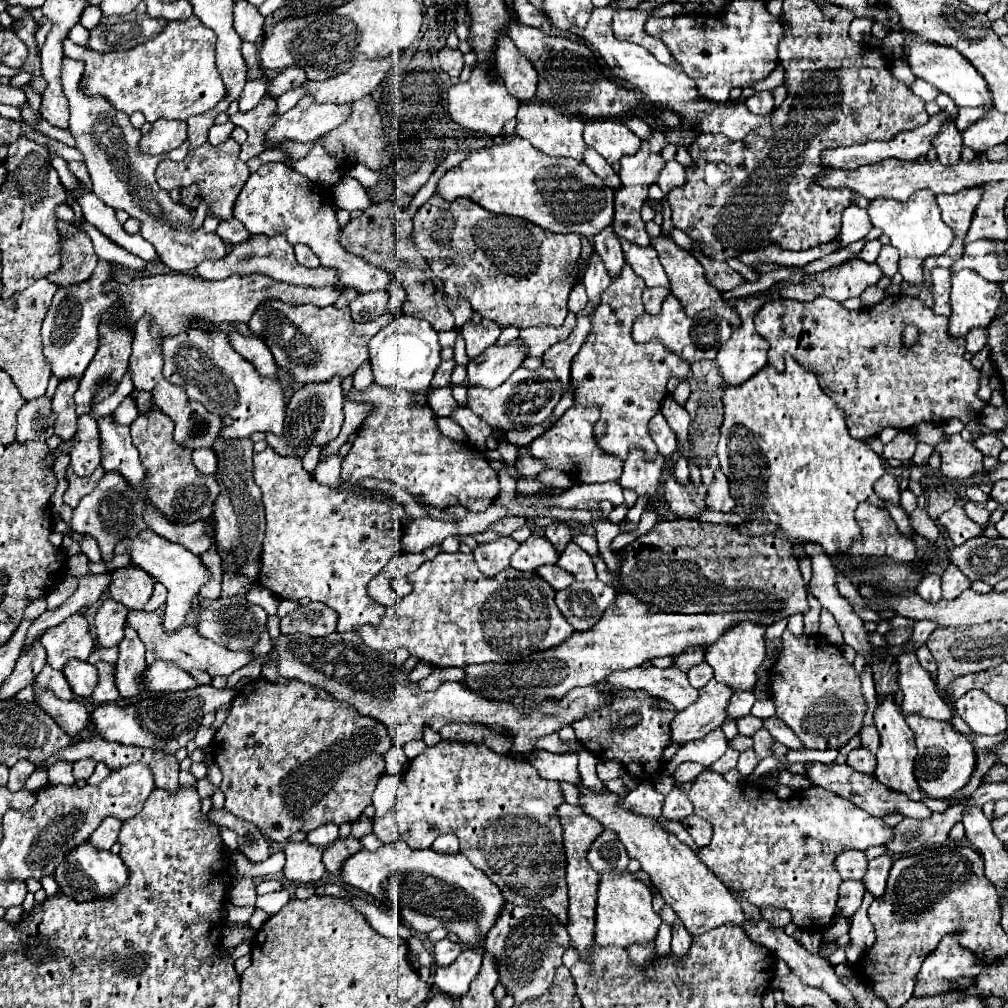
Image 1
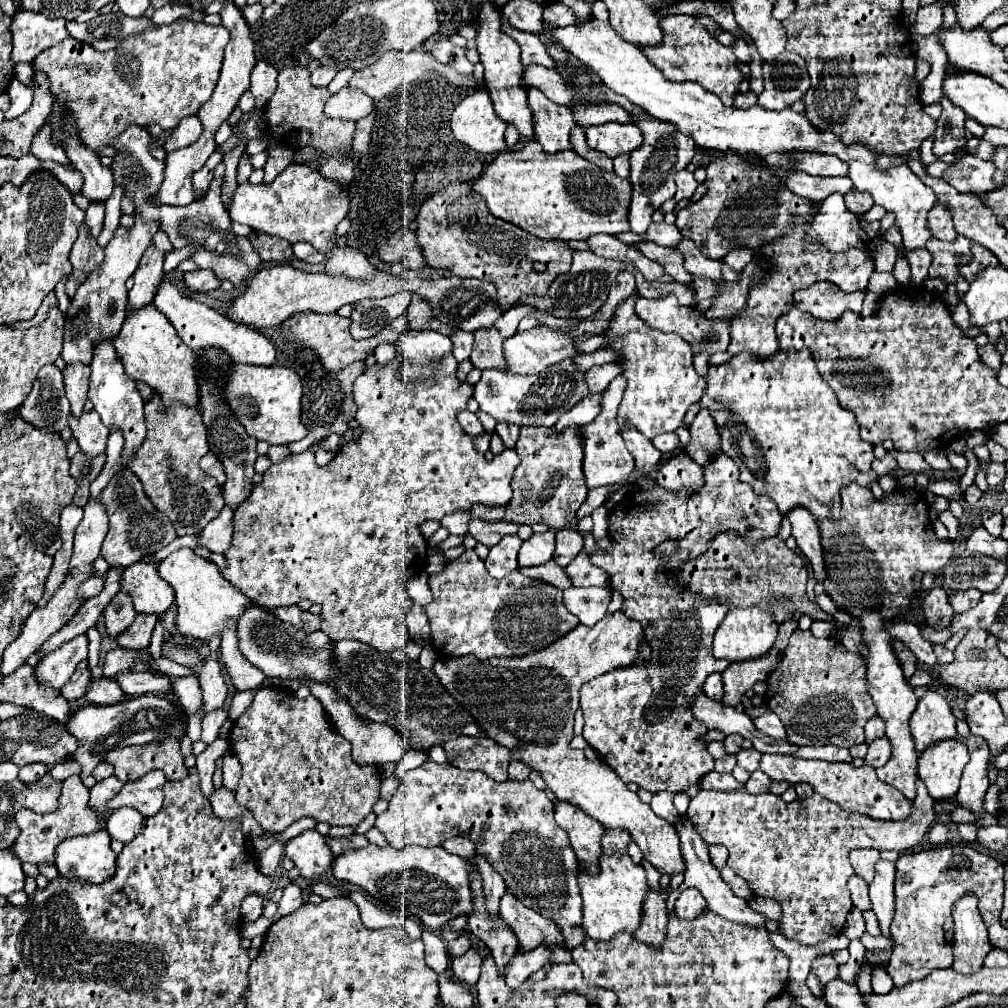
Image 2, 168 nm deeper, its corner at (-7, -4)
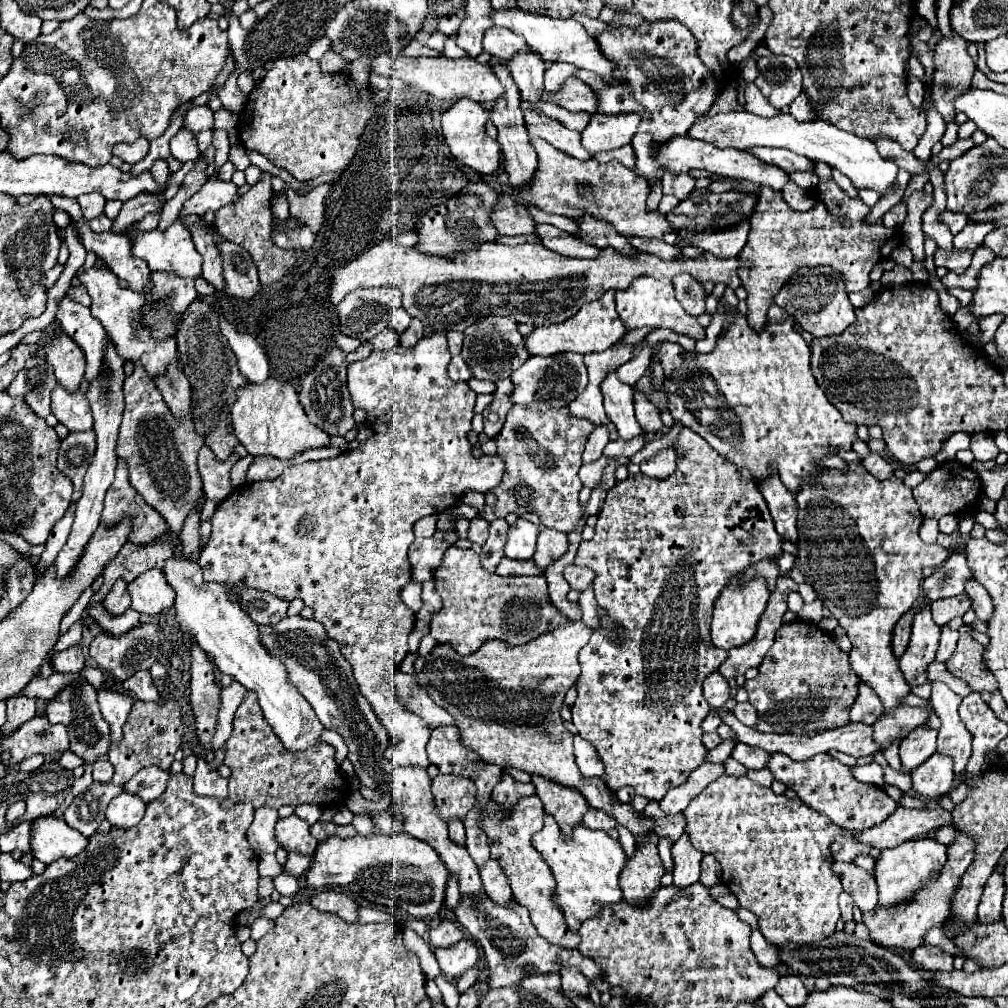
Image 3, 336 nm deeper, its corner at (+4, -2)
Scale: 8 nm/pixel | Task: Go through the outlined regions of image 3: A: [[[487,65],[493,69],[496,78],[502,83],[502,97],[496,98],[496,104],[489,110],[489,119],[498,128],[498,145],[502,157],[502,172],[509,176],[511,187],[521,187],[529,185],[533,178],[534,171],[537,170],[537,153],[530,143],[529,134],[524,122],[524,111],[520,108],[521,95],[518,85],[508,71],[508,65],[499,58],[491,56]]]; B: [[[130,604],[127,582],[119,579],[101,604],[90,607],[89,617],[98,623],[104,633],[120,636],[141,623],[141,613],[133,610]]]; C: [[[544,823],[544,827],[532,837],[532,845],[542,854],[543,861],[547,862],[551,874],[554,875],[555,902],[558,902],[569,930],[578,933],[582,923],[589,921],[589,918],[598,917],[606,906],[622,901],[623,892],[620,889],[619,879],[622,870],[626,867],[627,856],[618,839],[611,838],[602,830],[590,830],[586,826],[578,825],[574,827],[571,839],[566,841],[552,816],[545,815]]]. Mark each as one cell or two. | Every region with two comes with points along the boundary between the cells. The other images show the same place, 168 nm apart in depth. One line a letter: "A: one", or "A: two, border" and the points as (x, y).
A: one
B: two, border (101, 603), (113, 615), (122, 613), (129, 607)
C: one

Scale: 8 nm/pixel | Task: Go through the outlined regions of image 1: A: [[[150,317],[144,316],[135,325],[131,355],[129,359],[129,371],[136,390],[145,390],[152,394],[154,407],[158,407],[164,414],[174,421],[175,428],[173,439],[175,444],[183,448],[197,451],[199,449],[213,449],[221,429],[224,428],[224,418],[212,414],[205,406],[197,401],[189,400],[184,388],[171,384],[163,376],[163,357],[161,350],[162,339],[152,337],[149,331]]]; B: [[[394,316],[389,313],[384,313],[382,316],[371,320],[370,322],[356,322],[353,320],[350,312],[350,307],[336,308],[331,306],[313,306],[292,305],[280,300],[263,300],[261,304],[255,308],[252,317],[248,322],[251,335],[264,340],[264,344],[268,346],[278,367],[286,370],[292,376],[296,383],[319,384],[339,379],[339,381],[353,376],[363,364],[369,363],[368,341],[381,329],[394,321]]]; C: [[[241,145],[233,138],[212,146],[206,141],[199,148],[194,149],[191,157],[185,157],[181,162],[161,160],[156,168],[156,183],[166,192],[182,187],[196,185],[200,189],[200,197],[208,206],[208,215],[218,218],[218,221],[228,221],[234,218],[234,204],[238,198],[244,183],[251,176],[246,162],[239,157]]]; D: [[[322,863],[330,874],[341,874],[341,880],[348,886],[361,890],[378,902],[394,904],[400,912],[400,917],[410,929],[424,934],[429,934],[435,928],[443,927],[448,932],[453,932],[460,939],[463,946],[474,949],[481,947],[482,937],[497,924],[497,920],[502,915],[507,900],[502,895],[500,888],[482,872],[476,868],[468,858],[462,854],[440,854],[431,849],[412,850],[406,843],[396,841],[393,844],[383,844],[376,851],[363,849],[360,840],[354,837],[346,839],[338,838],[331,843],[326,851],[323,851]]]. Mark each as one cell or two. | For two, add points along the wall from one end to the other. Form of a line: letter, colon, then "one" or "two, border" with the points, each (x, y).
A: one
B: one
C: one
D: two, border (363, 849), (356, 851), (342, 865), (341, 873)

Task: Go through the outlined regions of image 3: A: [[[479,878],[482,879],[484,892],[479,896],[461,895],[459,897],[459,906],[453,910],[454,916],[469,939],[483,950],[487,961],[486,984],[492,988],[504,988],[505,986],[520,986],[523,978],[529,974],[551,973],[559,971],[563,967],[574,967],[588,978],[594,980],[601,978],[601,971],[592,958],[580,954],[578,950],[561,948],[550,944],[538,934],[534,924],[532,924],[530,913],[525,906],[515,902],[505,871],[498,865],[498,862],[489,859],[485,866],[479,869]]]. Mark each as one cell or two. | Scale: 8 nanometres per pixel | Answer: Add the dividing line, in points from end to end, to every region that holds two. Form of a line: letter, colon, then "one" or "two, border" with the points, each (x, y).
A: two, border (483, 892), (499, 905), (506, 906), (514, 901)

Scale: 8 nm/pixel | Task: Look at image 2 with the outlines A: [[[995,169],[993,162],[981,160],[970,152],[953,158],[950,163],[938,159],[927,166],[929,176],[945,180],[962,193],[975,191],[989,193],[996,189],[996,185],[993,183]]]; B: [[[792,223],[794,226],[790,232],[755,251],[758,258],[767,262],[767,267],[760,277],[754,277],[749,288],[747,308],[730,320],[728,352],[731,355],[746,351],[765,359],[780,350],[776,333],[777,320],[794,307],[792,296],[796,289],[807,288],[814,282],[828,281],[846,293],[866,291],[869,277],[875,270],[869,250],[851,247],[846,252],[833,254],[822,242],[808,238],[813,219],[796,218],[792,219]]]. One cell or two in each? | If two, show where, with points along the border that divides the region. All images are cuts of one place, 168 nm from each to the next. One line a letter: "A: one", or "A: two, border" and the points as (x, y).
A: one
B: one

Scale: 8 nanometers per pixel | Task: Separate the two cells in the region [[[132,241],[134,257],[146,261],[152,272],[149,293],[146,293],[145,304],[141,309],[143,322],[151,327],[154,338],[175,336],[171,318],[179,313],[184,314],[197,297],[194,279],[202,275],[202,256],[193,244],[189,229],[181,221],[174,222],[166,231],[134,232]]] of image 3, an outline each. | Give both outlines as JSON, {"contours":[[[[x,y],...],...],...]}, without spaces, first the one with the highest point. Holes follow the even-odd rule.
{"contours":[[[[181,221],[174,222],[166,231],[137,231],[132,234],[134,247],[131,247],[135,258],[146,261],[151,272],[167,271],[178,274],[181,278],[198,278],[202,275],[202,256],[196,250],[191,233]]],[[[167,271],[152,272],[149,293],[141,314],[143,322],[150,326],[154,338],[175,336],[171,318],[185,313],[186,308],[197,297],[193,278],[181,278]]]]}

